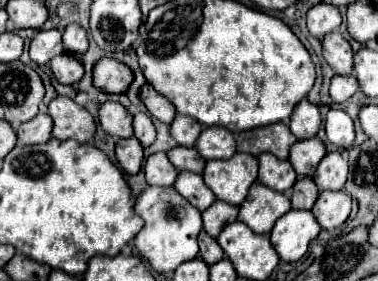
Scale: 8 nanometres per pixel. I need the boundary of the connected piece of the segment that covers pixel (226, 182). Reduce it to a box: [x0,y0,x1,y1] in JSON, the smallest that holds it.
[202,153,258,205]

